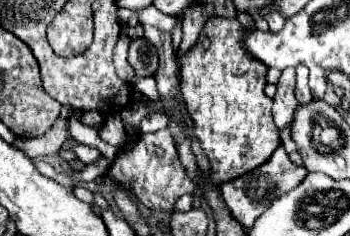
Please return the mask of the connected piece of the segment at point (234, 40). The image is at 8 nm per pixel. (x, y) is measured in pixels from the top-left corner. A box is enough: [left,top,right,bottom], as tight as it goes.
[180,17,280,185]

